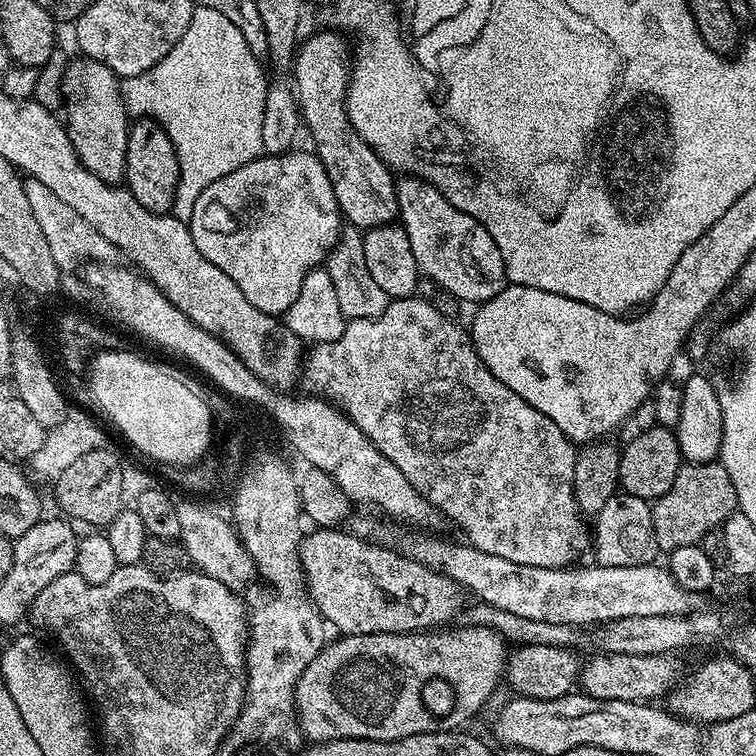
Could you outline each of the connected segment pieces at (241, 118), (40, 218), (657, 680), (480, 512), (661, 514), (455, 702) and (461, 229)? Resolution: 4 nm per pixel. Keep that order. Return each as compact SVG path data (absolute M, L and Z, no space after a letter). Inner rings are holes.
M199 6L193 7L190 26L186 34L150 70L137 76L127 77L122 84L124 106L136 118L151 118L163 126L172 140L174 150L180 163L180 181L176 191L176 201L172 204L172 212L182 221L191 221L194 214L194 202L198 202L198 194L206 190L218 178L226 178L238 166L246 166L246 162L257 160L264 152L262 146L262 118L266 106L269 77L266 68L260 65L252 45L246 42L242 30L230 22L218 10L210 10Z
M31 178L25 179L24 190L26 199L30 202L30 210L34 213L34 219L38 221L38 227L42 229L46 243L54 253L54 262L58 262L60 269L68 270L76 267L79 269L89 262L112 266L121 259L120 251L113 244L106 242L106 238L102 238L102 234L98 234L98 230L94 230L94 226L90 226L86 218L81 218L72 207L66 206L66 202L62 202L58 194L42 186L42 182Z
M596 654L580 670L579 687L590 698L614 702L656 702L672 691L681 679L680 668L671 655L646 654ZM680 676L680 677L679 677Z
M419 295L405 296L403 300L389 299L386 310L382 310L380 316L375 318L358 318L348 320L344 325L342 338L338 338L329 344L317 344L307 353L302 364L302 380L313 388L313 393L323 393L331 403L339 406L374 442L374 446L406 478L417 490L425 496L430 503L448 519L453 520L462 531L465 532L467 543L473 544L478 550L486 550L486 554L498 554L498 558L510 558L510 562L522 562L522 566L542 566L543 568L567 568L575 565L576 560L584 551L590 548L590 528L584 525L585 517L576 505L572 483L574 482L574 466L578 455L577 445L546 418L530 402L518 398L510 386L498 382L494 374L490 374L488 367L480 361L476 353L476 347L472 344L471 335L464 332L452 320L447 320L434 305L428 300L419 300Z
M685 463L674 478L674 486L652 504L656 547L667 554L678 550L678 546L700 544L710 530L721 527L737 508L734 482L730 482L730 474L726 474L723 464Z
M459 627L422 632L341 635L336 638L340 640L333 644L332 641L325 643L296 683L296 715L303 735L312 742L347 736L397 740L410 734L463 729L467 725L464 723L480 707L484 708L489 703L492 692L501 683L510 652L504 637L495 630Z
M399 177L396 196L401 227L406 230L415 261L427 279L429 277L454 297L464 302L474 302L473 304L493 300L506 287L508 279L501 251L490 237L489 231L477 219L458 210L436 187L425 184L416 177Z

